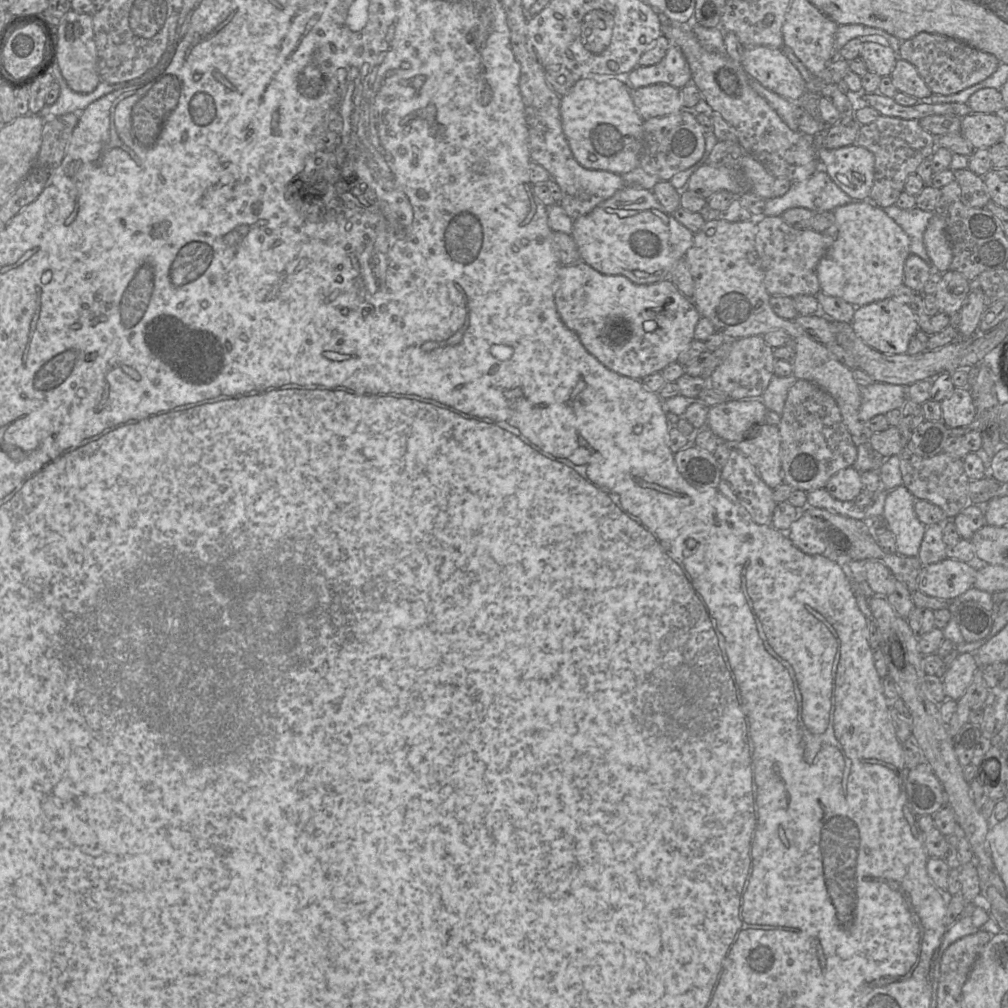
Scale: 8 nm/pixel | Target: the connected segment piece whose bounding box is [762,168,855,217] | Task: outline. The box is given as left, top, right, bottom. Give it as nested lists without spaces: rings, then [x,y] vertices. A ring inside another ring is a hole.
[[[820,168],[810,178],[792,182],[783,196],[766,200],[763,216],[781,216],[787,209],[804,207],[816,213],[834,211],[835,208],[855,201],[842,191],[828,173]]]

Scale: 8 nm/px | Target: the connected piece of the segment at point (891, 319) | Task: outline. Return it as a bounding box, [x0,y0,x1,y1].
[851,298,919,355]

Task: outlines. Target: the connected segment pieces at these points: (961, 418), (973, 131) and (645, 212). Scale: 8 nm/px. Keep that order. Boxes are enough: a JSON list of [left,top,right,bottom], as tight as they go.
[[940,388,976,428],[961,113,1004,149],[570,185,693,284]]

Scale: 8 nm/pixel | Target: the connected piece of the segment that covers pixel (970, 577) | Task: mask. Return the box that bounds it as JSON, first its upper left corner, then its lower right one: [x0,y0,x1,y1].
[918,558,977,600]

